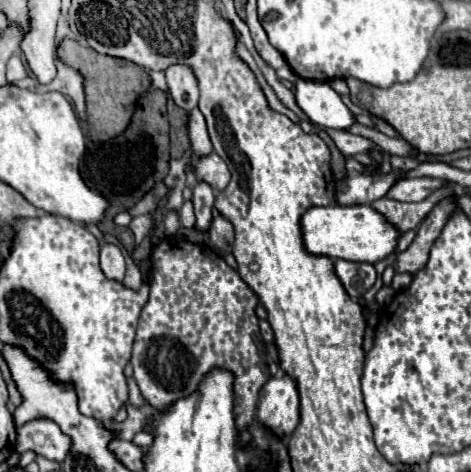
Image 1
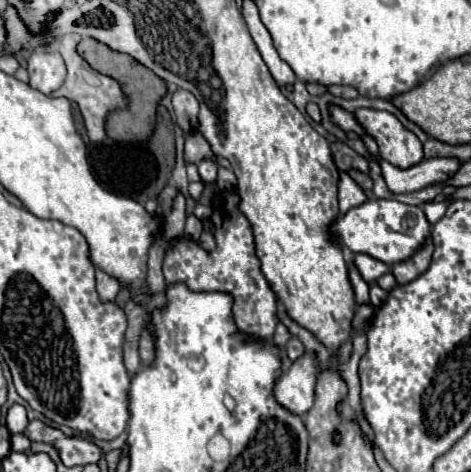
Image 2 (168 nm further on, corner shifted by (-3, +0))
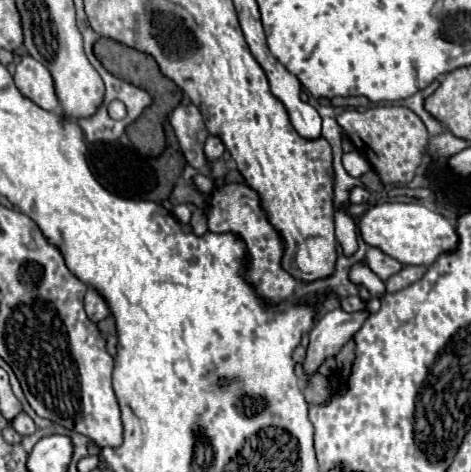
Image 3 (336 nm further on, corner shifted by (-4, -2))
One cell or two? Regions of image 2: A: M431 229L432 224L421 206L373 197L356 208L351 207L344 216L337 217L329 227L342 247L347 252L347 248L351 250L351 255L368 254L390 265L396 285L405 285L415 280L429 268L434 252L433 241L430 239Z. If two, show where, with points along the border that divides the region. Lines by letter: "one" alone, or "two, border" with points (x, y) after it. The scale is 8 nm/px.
A: two, border (429, 239), (413, 255), (390, 265)

